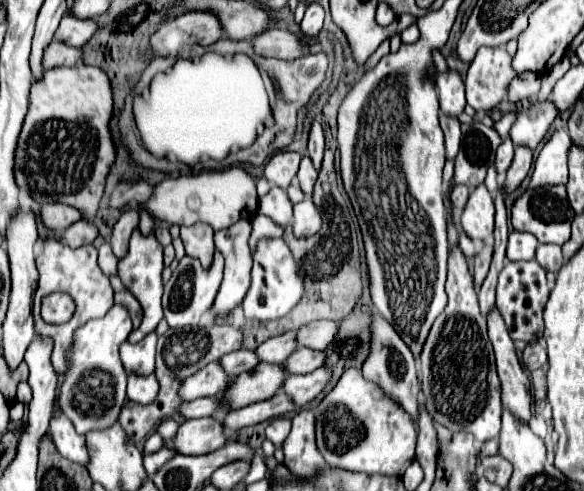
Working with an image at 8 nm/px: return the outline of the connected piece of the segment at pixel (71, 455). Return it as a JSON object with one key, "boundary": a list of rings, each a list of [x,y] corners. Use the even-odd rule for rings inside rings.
{"boundary":[[[64,415],[52,417],[46,435],[52,439],[54,447],[64,459],[86,465],[86,439],[84,435],[78,435],[74,431],[74,425],[70,423],[70,419],[66,419]]]}

